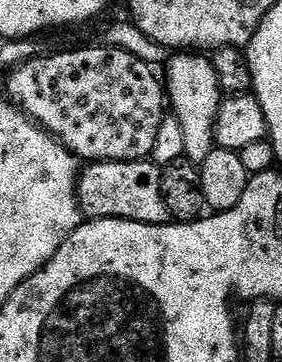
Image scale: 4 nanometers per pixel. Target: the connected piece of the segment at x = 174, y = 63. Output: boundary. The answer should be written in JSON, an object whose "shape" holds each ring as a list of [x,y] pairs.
{"shape":[[[179,51],[174,54],[171,62],[168,60],[167,77],[165,73],[165,97],[169,102],[170,112],[180,121],[181,130],[184,132],[184,151],[186,160],[194,165],[202,166],[205,159],[217,148],[215,144],[215,120],[219,114],[221,90],[217,83],[217,71],[213,71],[210,56],[200,55],[195,51]]]}

